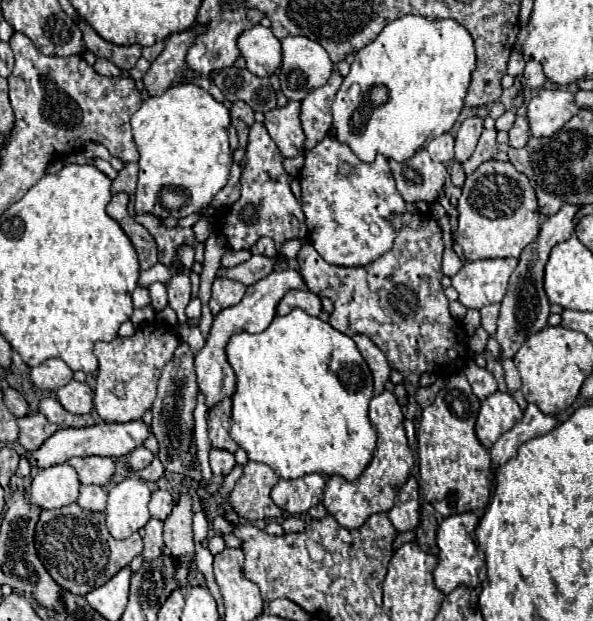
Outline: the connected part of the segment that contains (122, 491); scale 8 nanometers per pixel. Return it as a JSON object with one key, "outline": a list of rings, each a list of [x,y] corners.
{"outline":[[[125,477],[109,489],[107,499],[107,529],[115,539],[127,539],[151,519],[147,503],[151,491],[139,477]]]}

